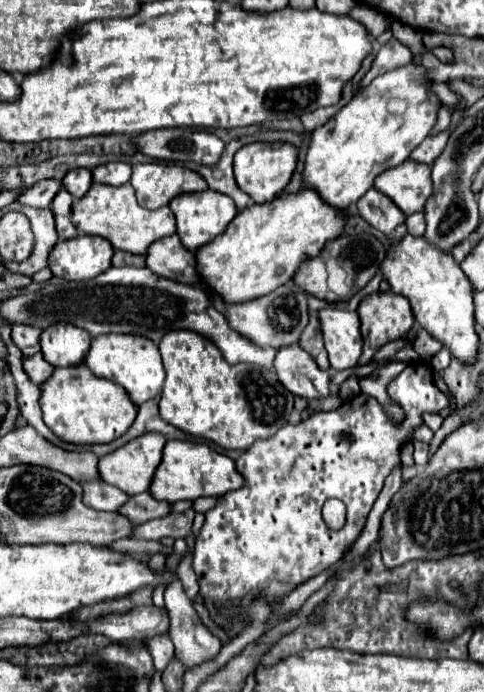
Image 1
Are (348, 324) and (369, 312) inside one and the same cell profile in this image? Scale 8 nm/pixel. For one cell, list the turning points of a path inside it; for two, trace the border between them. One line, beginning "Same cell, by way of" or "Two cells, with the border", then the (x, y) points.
Two cells, with the border (357, 310), (359, 320), (361, 323), (361, 336), (363, 339), (362, 352), (359, 356), (357, 366)

